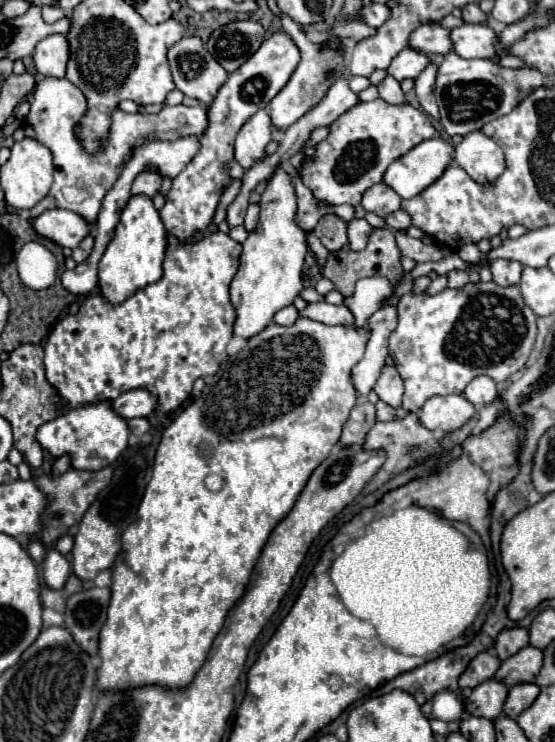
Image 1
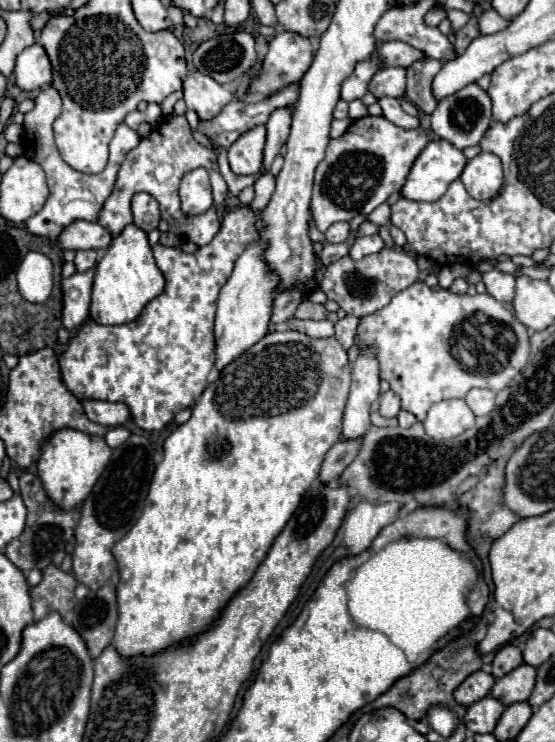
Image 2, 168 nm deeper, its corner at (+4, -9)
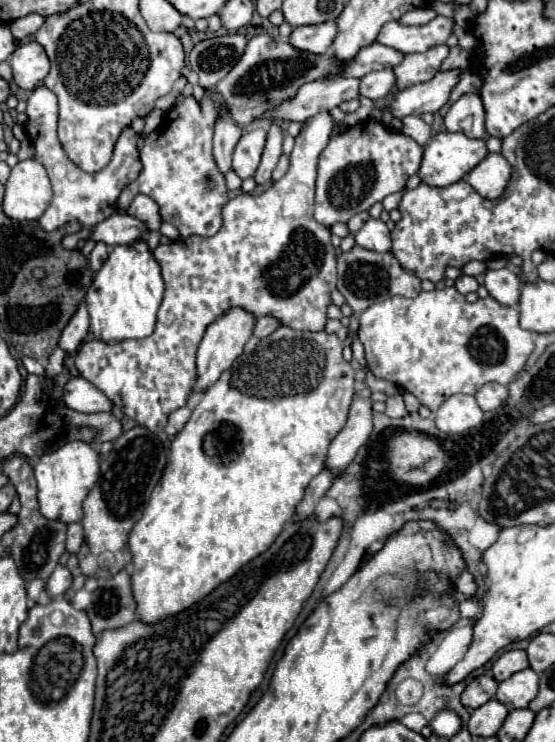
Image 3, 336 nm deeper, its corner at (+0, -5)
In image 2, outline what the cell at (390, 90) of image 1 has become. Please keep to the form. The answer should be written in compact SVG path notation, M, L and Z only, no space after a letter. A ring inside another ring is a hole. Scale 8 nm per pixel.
M384 97L384 99L380 99L378 103L380 103L382 111L384 111L384 117L386 117L388 121L392 121L394 125L398 125L398 127L402 127L402 129L418 129L418 127L420 127L420 121L418 121L416 117L410 117L408 113L402 111L398 99L394 99L394 97Z

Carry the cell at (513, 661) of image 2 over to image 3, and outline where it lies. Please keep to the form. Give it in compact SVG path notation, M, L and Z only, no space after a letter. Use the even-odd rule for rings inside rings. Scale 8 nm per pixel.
M510 649L506 653L502 653L496 663L492 665L492 673L494 673L494 679L496 681L504 681L508 679L512 673L516 671L522 671L528 667L528 657L526 657L526 651L522 649Z

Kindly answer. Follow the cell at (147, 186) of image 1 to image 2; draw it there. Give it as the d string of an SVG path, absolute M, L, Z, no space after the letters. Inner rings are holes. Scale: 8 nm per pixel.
M136 193L132 197L132 213L134 213L134 225L146 233L156 229L160 223L158 203L148 193Z

